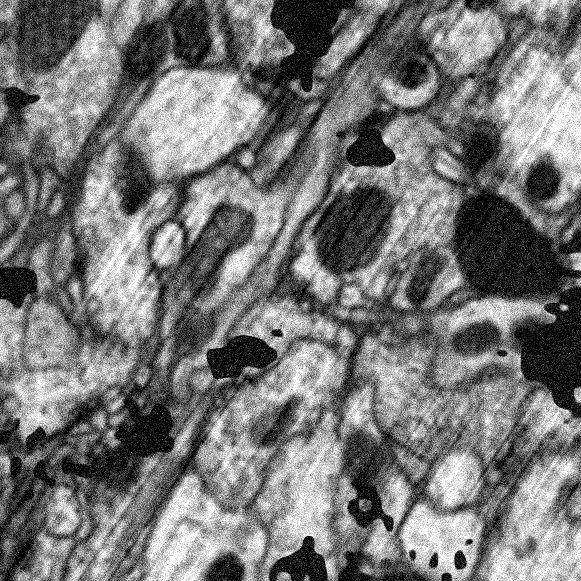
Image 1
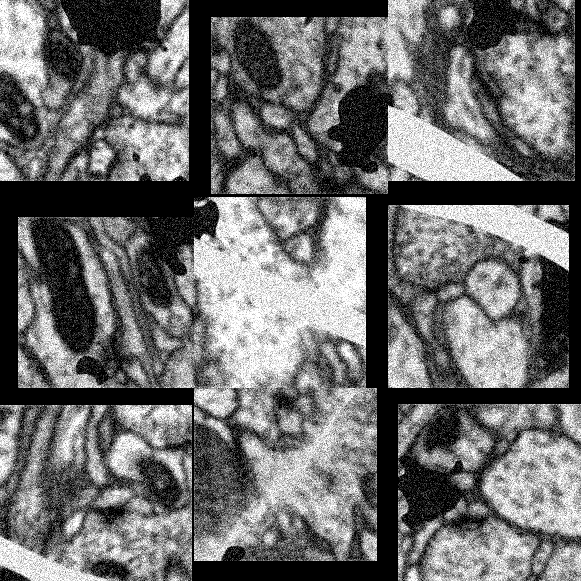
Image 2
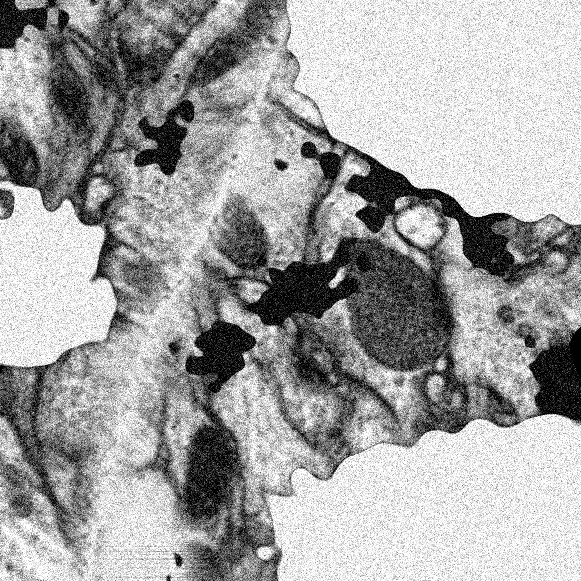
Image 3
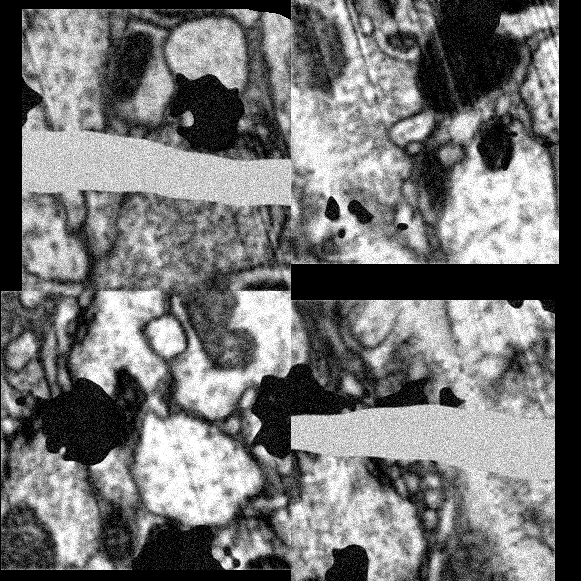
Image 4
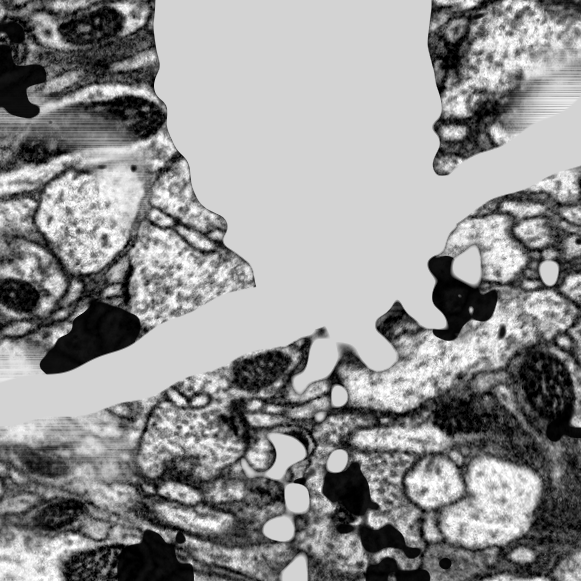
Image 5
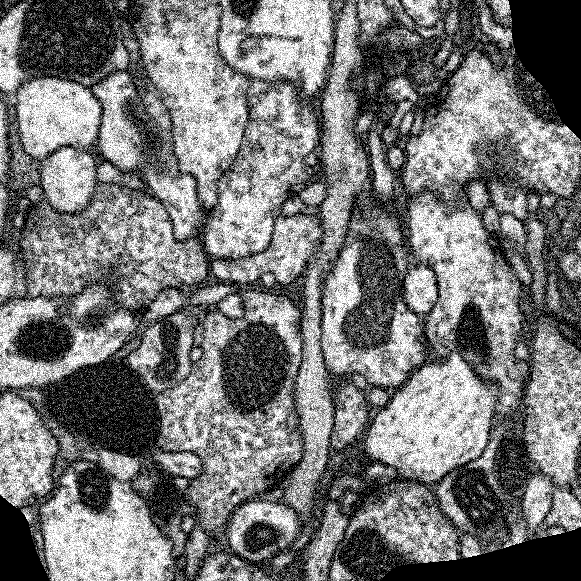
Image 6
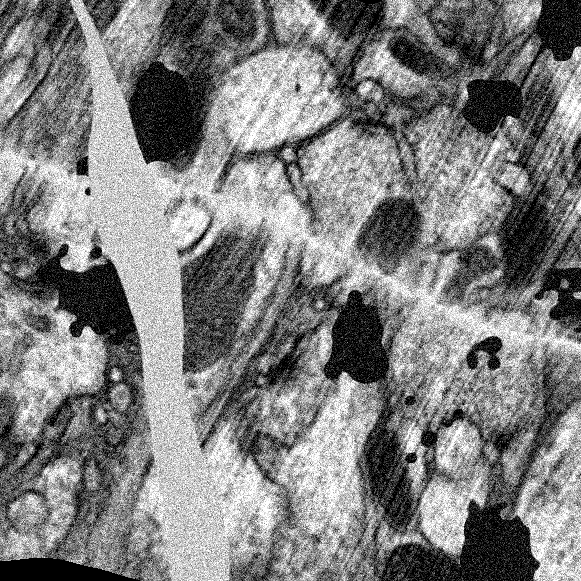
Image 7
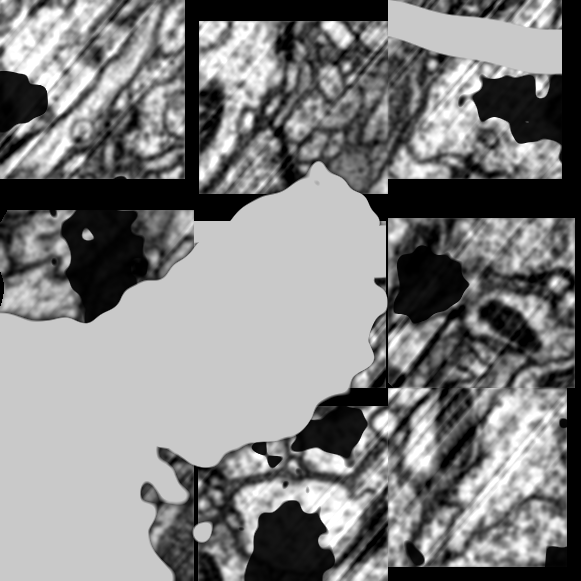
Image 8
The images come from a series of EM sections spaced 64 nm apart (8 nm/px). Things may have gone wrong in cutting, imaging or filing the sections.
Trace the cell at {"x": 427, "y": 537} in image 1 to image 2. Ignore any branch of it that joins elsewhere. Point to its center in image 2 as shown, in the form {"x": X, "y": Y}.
{"x": 493, "y": 358}

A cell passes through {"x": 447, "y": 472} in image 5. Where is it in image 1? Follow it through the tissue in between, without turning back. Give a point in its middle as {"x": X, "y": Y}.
{"x": 456, "y": 483}

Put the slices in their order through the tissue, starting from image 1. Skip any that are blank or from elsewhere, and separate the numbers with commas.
1, 6, 4, 8, 7, 3, 2, 5

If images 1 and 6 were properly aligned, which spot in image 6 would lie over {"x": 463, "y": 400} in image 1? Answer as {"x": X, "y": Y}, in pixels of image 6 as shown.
{"x": 88, "y": 252}

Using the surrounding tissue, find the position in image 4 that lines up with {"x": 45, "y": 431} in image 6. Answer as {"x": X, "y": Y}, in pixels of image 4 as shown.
{"x": 530, "y": 75}

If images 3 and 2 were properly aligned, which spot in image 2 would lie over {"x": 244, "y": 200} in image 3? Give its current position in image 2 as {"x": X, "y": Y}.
{"x": 266, "y": 21}

